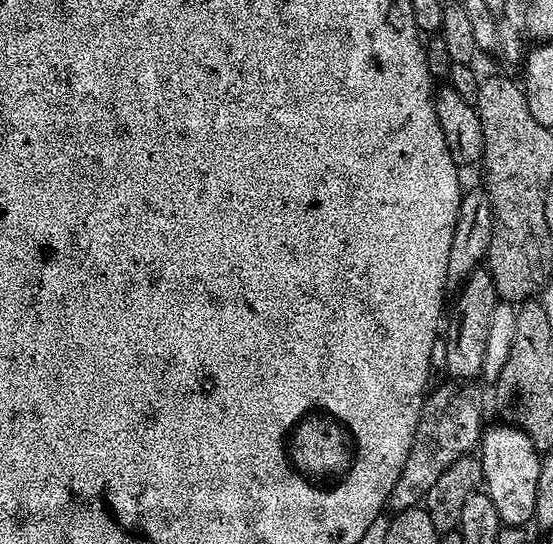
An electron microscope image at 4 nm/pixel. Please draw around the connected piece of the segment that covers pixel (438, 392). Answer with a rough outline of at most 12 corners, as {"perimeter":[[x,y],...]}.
{"perimeter":[[442,384],[425,397],[391,509],[419,507],[479,447],[478,404]]}

